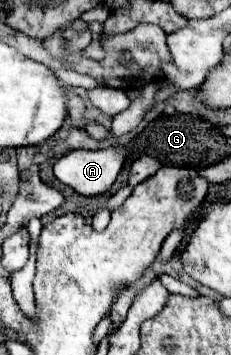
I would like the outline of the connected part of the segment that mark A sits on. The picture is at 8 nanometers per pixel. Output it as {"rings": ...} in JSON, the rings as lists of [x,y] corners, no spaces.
{"rings":[[[114,143],[108,149],[76,149],[54,163],[54,175],[78,193],[100,195],[110,189],[126,161],[126,147]]]}

